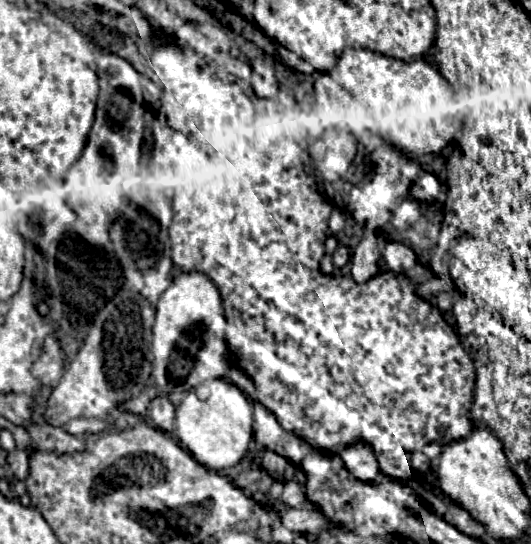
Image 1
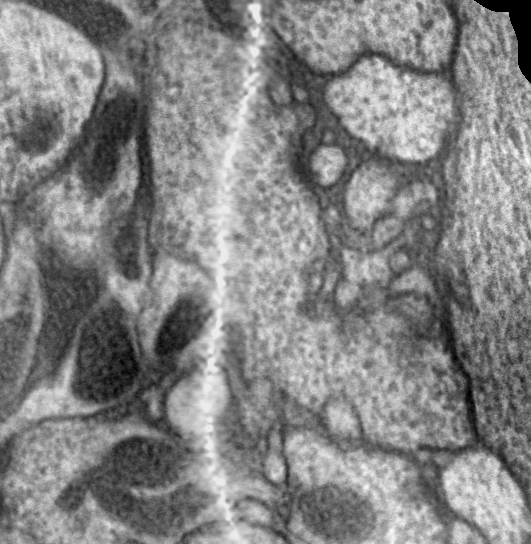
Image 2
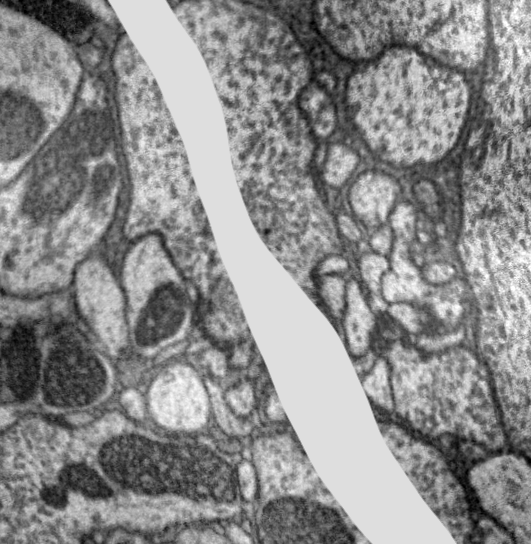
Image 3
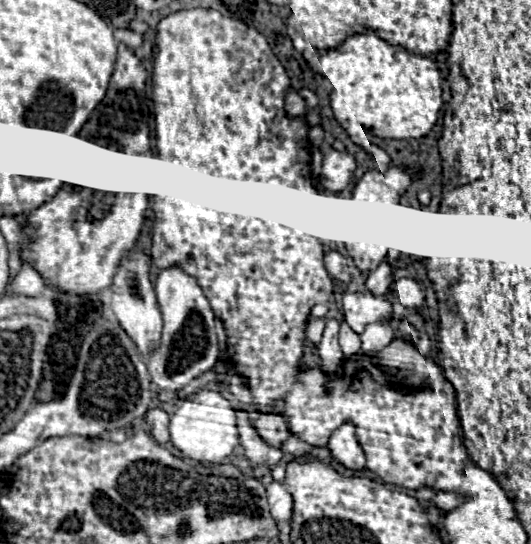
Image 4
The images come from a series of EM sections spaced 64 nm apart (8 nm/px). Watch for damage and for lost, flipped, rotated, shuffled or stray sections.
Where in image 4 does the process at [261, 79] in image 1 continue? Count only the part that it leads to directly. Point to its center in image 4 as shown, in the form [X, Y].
[295, 107]

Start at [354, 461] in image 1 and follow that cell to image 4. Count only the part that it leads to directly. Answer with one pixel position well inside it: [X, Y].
[344, 445]

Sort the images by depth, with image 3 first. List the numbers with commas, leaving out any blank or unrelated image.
3, 4, 2, 1

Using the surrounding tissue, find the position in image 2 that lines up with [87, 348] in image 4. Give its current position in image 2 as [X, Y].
[81, 333]

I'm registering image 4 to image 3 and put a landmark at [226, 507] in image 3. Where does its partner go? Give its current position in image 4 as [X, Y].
[253, 525]

